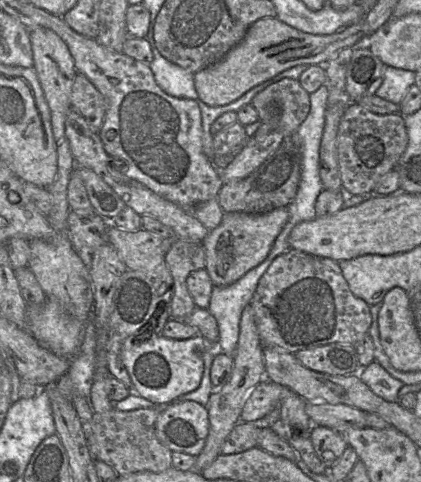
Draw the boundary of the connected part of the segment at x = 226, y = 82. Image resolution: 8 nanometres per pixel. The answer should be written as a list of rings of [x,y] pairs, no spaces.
[[[277,17],[257,20],[243,40],[216,64],[194,74],[198,97],[208,106],[230,104],[250,89],[297,65],[325,65],[344,48],[352,47],[366,36],[363,21],[330,35],[315,35],[297,30]]]

